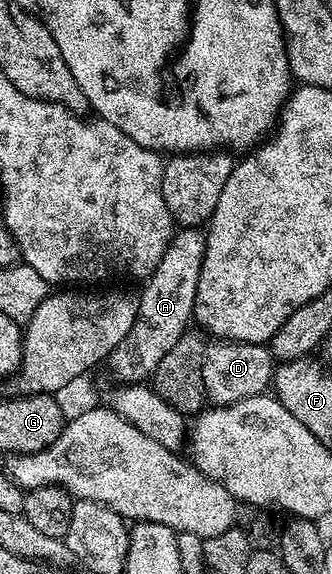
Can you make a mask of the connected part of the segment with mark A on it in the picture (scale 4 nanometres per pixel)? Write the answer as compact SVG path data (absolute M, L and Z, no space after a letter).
M183 228L171 239L164 257L145 280L144 289L138 295L137 319L132 329L110 354L108 366L119 378L119 382L127 384L149 380L160 360L185 334L193 316L195 297L198 295L205 248L205 234L197 228Z

